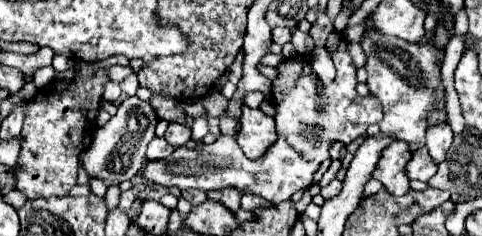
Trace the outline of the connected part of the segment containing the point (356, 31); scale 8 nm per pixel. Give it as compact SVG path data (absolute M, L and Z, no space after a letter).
M358 24L352 27L348 26L343 33L347 41L360 43L364 35L364 27L362 24Z

